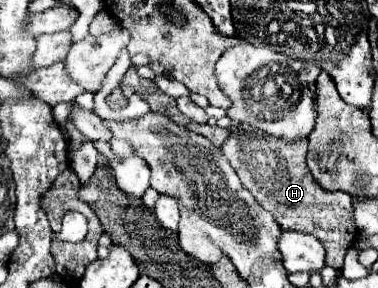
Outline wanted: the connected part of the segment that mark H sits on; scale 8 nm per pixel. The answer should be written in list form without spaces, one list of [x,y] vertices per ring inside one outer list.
[[[232,125],[232,135],[222,145],[222,153],[238,173],[242,185],[266,211],[274,215],[280,227],[286,227],[286,231],[310,233],[320,239],[326,249],[326,265],[342,269],[344,255],[358,237],[352,217],[352,199],[344,191],[326,191],[314,183],[314,177],[306,167],[306,139],[298,143],[284,143],[280,139],[262,135],[262,131],[256,127]]]

